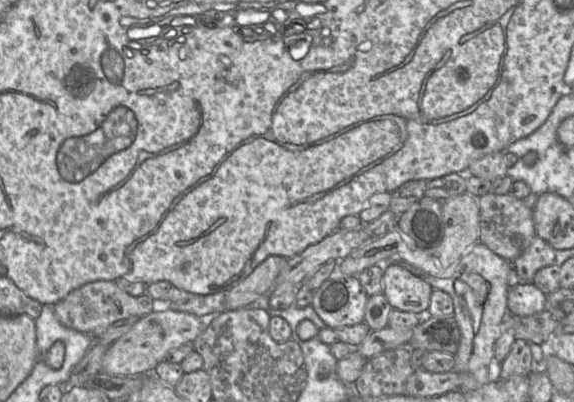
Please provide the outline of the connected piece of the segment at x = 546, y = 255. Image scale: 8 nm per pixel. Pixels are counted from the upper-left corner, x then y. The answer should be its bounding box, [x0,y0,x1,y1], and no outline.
[512,235,555,284]

